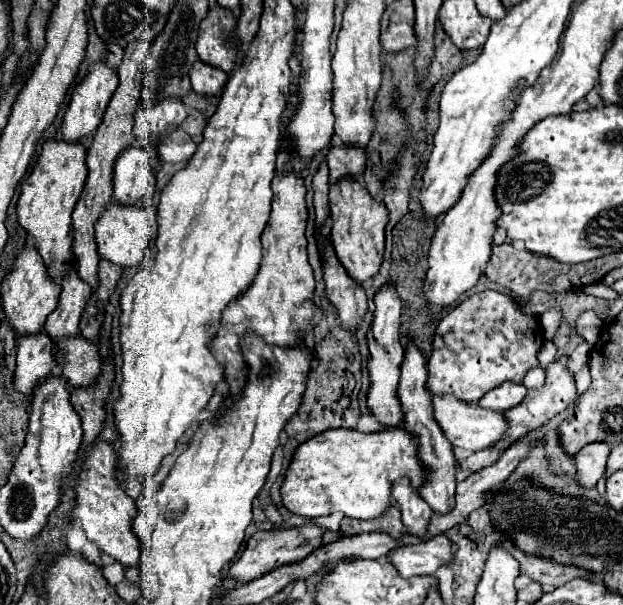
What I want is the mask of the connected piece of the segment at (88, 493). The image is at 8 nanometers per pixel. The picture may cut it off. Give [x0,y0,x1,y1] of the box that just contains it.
[73,442,141,568]

